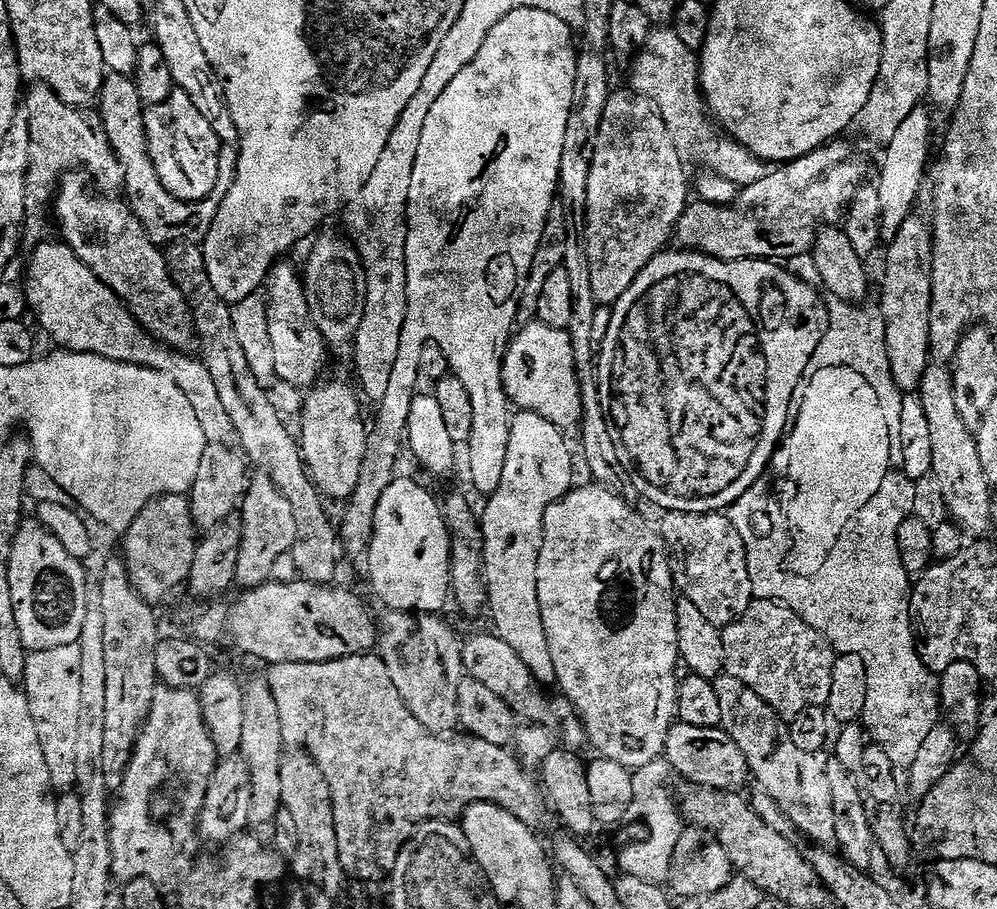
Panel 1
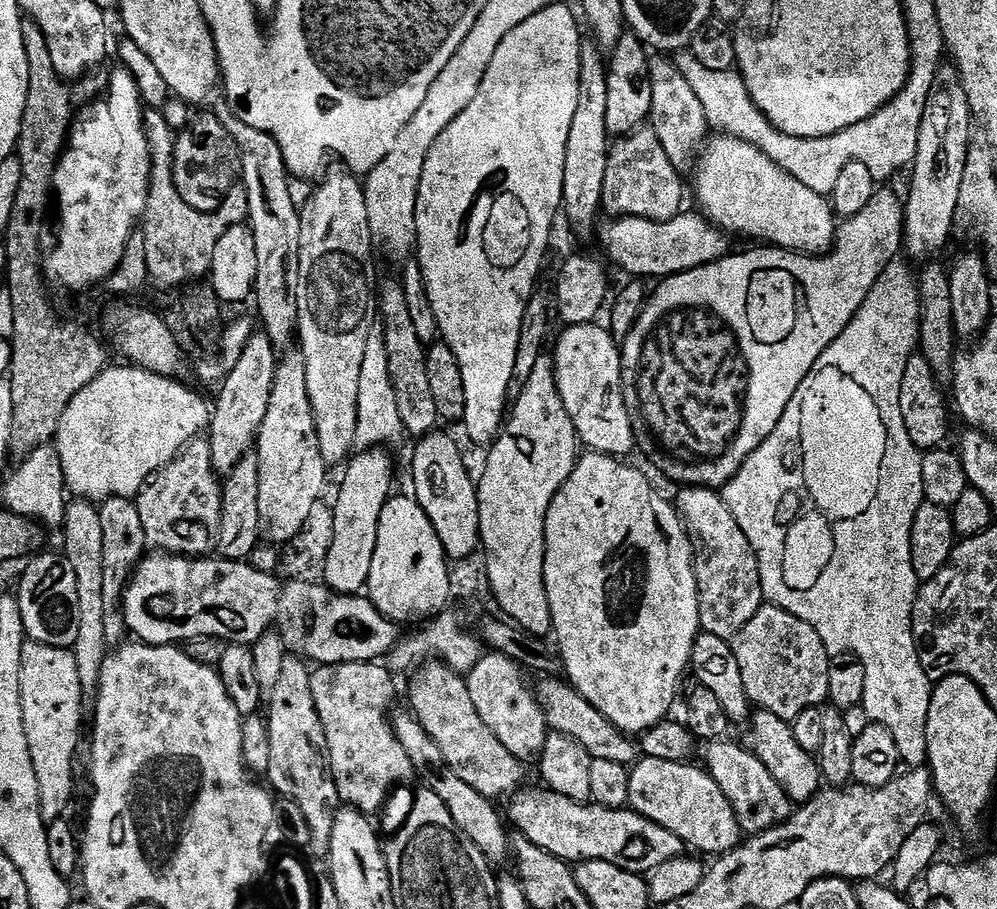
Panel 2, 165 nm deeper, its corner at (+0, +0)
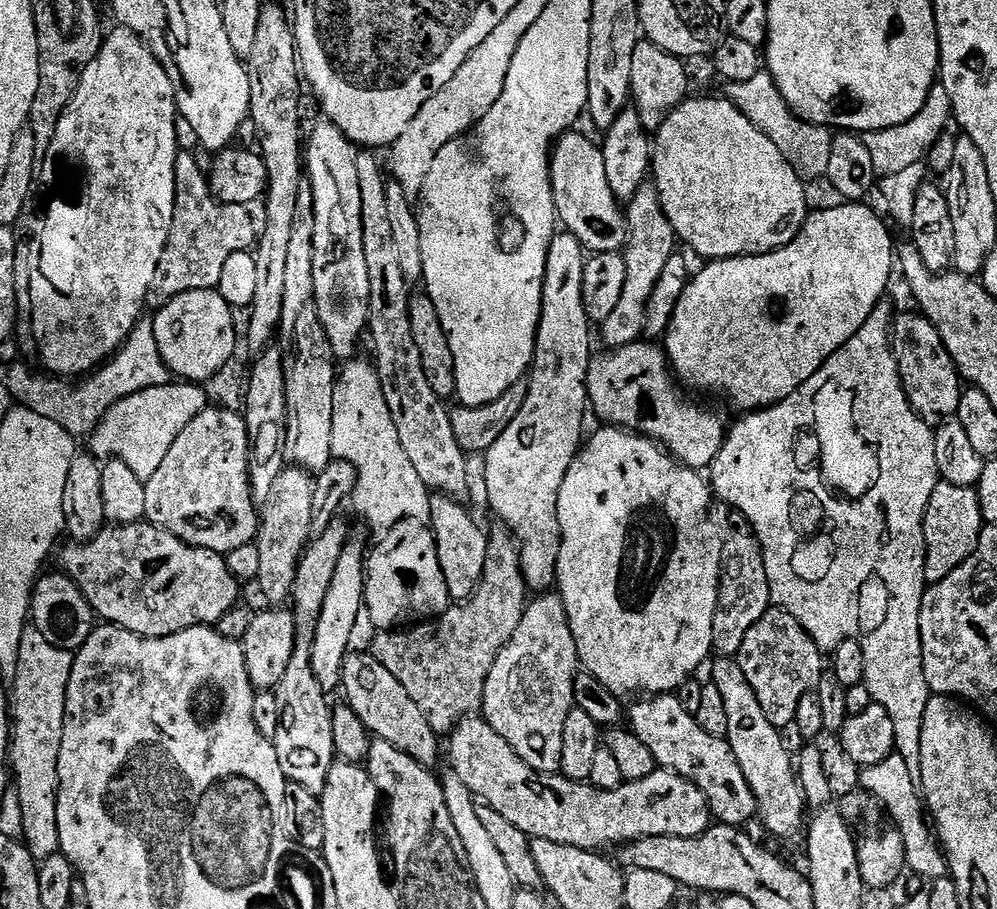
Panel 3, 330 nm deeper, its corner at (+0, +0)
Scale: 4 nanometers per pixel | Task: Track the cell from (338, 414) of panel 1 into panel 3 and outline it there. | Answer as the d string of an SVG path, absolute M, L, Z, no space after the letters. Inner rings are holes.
M320 118L320 121L313 126L312 133L309 136L307 133L306 136L306 179L312 183L314 194L314 302L318 310L318 318L326 330L326 338L332 347L333 357L340 362L351 361L357 355L356 343L359 342L360 335L365 335L370 314L370 270L366 268L366 246L362 240L362 190L358 186L357 151L357 145L348 140L346 134L342 134L342 130L338 130L335 122L327 118Z

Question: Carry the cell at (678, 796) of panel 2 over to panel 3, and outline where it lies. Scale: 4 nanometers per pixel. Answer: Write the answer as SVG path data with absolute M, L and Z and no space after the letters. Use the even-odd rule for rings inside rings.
M476 714L462 721L450 733L450 740L452 745L449 748L447 745L446 748L446 756L452 759L450 767L466 782L475 799L498 810L502 818L507 818L513 826L518 826L518 830L522 830L522 834L532 840L558 842L562 846L589 850L608 850L604 848L615 849L617 846L629 844L632 840L650 836L690 838L705 832L714 820L706 794L698 786L694 786L694 782L682 778L677 772L657 770L641 780L624 782L616 789L598 789L589 782L580 783L568 780L561 774L539 772L526 766L526 762L522 762L522 758L514 754L510 742L506 742L506 738L502 738L502 734L494 730L494 726L490 726L487 720Z

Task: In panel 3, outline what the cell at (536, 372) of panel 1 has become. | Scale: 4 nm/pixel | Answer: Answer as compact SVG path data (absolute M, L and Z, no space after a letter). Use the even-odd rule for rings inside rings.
M637 342L630 346L622 346L621 348L613 348L603 353L593 355L592 361L588 363L588 403L593 413L597 412L601 416L605 425L613 428L622 428L625 430L635 430L639 435L646 436L650 440L659 442L667 451L672 453L675 460L687 466L687 468L695 468L697 470L711 469L714 458L718 454L718 450L722 450L724 445L724 437L726 435L726 423L724 424L724 416L720 412L715 412L712 408L699 408L692 400L687 400L683 396L685 393L678 387L677 381L674 379L674 373L669 365L668 357L661 345L656 342Z

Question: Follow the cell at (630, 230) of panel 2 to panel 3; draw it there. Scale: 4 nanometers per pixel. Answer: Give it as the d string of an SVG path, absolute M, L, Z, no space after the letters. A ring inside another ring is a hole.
M569 130L556 141L551 153L552 193L554 206L559 223L570 235L578 238L578 242L589 253L620 252L628 242L628 221L621 201L614 198L610 190L610 182L606 179L606 162L602 162L601 145L584 136L579 136L576 130Z

